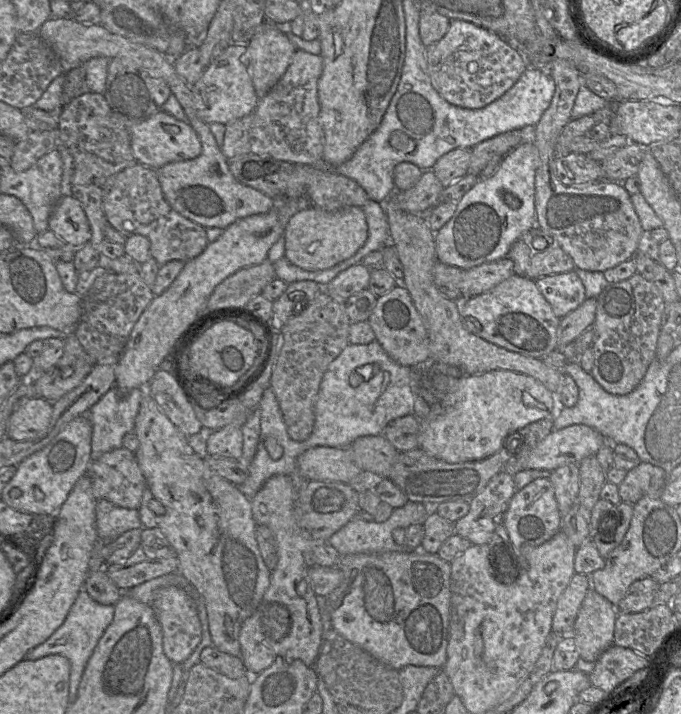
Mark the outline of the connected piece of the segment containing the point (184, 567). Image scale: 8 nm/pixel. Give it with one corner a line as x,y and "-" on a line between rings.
149,386
139,389
143,396
133,430
139,440
139,447
134,454
145,477
146,486
165,509
165,513
157,518
158,528
177,554
179,573
205,603
212,646
221,652
240,657
239,633
242,624
259,606
270,585
271,574
258,548
251,499
236,485
213,471
204,459
193,451
187,437
161,411
149,394

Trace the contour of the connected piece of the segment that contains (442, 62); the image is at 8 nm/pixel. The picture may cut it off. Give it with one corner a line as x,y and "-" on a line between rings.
451,20
444,37
426,47
426,61
433,88
450,104
467,109
480,109
500,98
526,69
526,61
501,36
460,20

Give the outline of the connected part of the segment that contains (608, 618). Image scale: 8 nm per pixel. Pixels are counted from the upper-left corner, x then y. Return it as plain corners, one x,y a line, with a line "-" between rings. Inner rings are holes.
590,588
581,604
571,634
581,659
595,663
613,645
617,609

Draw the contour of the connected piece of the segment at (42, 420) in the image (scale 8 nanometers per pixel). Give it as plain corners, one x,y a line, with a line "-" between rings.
29,399
10,416
7,437
15,441
30,441
42,437
50,424
52,403
43,399

